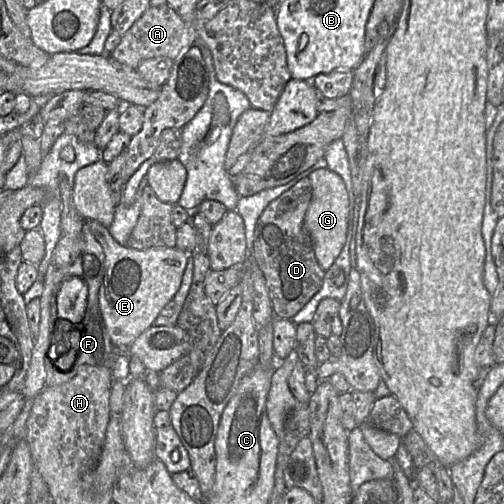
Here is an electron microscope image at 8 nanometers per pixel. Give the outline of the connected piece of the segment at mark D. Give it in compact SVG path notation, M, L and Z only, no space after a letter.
M303 178L272 201L262 212L256 224L251 255L264 275L274 316L277 318L292 319L320 290L323 284L326 271L320 267L316 259L311 237L304 225L304 218L311 199L310 178Z

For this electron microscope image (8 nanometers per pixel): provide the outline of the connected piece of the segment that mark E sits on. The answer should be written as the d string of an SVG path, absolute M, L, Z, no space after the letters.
M85 219L105 254L105 275L99 289L99 306L110 340L119 351L127 351L132 342L152 326L163 307L173 299L178 291L187 260L192 252L177 247L152 247L143 250L120 245L110 234L108 228L97 220Z

